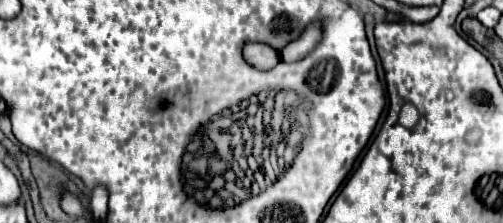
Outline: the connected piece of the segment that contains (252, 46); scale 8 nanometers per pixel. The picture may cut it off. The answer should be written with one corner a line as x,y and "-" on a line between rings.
246,43
242,55
248,65
252,65
254,69
260,69
260,71
268,71
276,63
280,63
280,53
266,43

